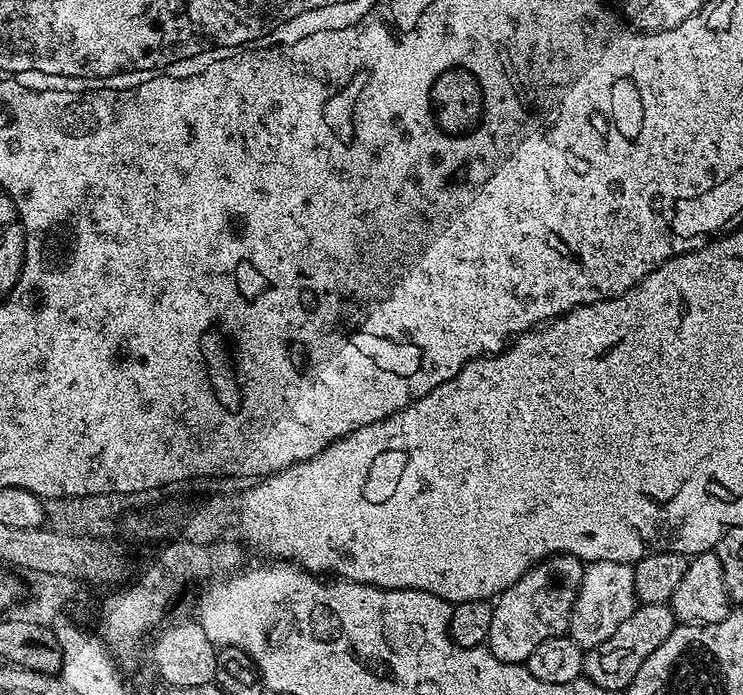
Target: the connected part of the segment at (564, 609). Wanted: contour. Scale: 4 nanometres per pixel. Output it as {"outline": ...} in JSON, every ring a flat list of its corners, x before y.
{"outline":[[567,554,546,556,529,568,526,574,522,574,522,578,518,578,518,582,514,582,514,586,501,592,492,609,490,634,486,641,486,647,489,652,494,654,494,658,507,664,524,664,525,660,530,658,530,654,546,639,567,633,568,621,572,618,572,607,584,577,585,567,585,561,580,560,577,556]]}

